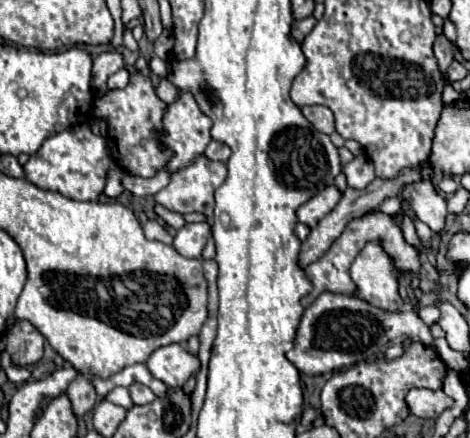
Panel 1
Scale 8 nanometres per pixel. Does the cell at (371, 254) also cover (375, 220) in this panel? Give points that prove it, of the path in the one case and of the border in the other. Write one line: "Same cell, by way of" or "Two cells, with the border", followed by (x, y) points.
Two cells, with the border (350, 272), (354, 259), (371, 242), (381, 243), (384, 253), (387, 253), (392, 258), (396, 268)

